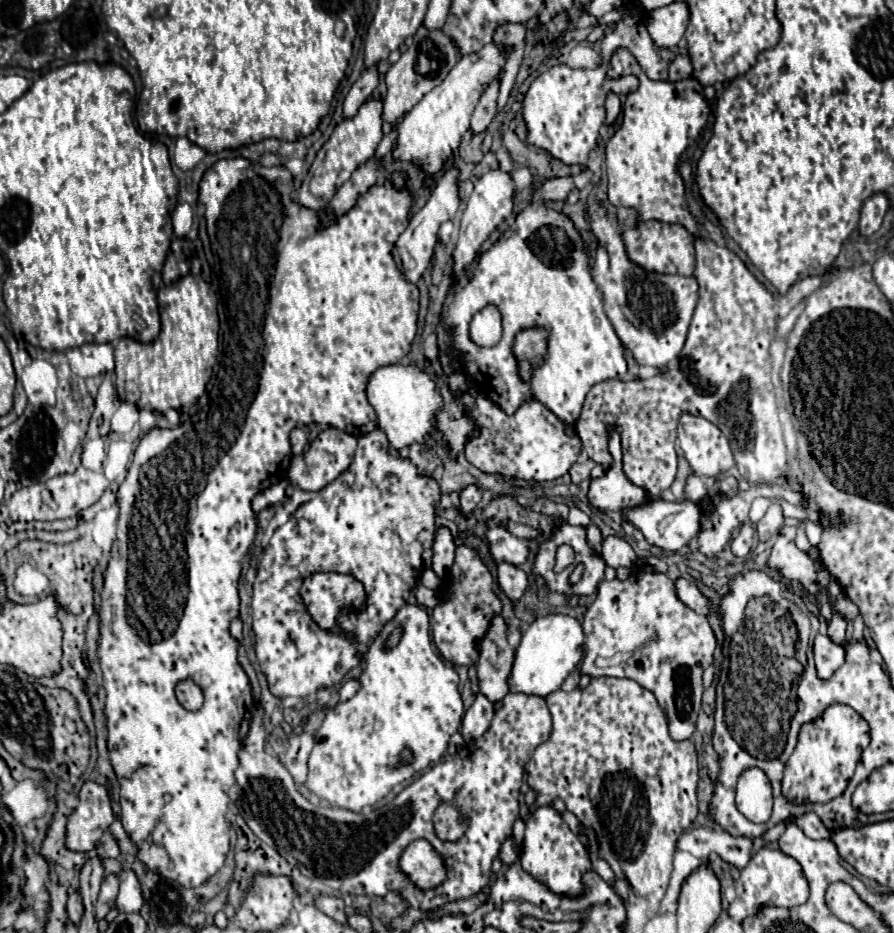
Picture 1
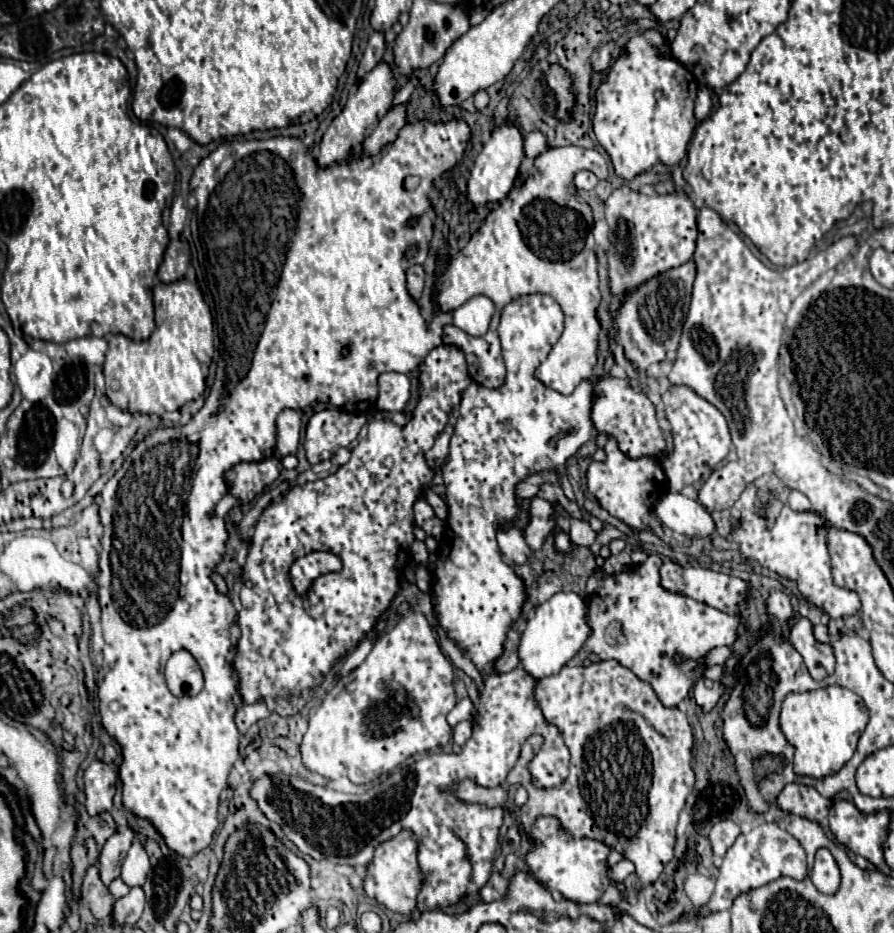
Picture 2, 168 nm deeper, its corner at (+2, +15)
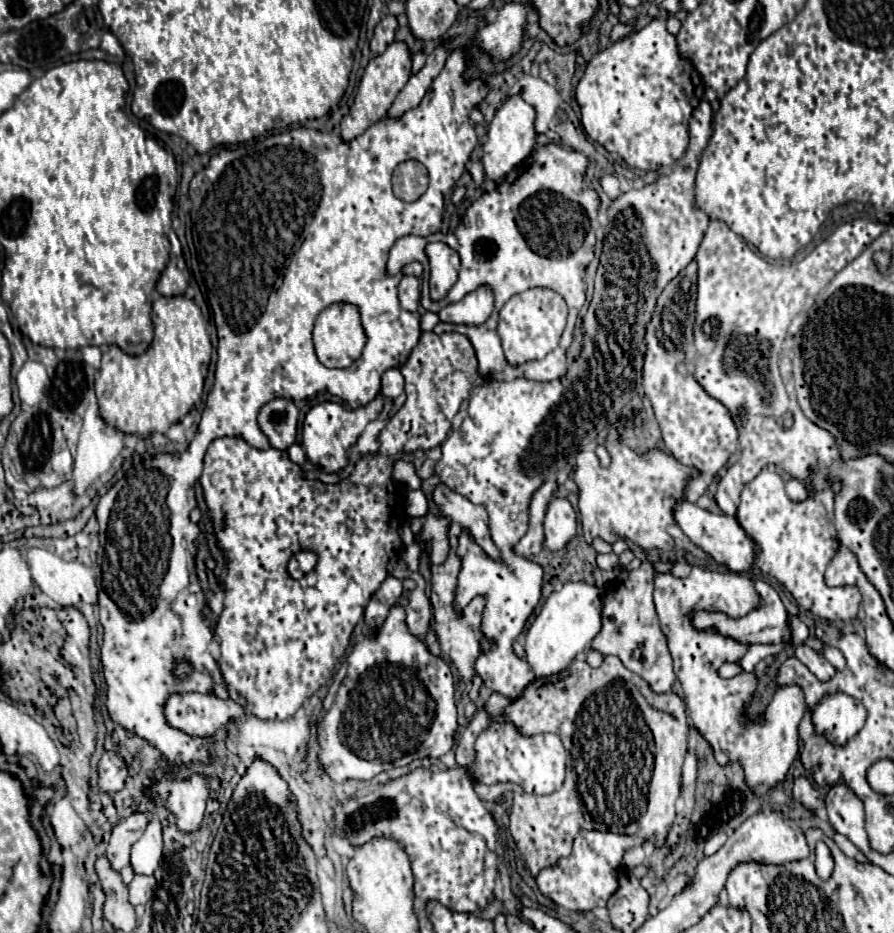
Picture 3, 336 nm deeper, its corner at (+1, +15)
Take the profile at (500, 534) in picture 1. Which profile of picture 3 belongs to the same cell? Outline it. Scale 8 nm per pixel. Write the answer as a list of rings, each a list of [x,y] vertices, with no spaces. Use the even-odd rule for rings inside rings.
[[[551,499],[545,513],[545,547],[563,549],[575,537],[575,511],[567,499]]]

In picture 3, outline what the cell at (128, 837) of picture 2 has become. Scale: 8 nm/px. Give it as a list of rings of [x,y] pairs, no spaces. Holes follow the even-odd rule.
[[[133,813],[131,817],[119,821],[113,827],[105,857],[109,859],[109,863],[111,863],[111,867],[115,871],[121,871],[123,867],[129,865],[131,845],[143,835],[143,831],[145,831],[145,827],[149,823],[149,817],[151,817],[149,813]]]

